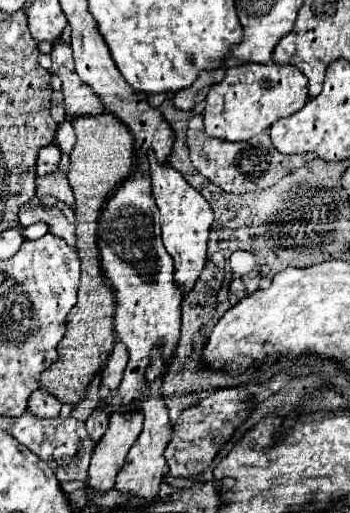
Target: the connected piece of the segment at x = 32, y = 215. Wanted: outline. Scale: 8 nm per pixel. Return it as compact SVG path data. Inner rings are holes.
M45 195L33 197L19 209L19 223L23 227L43 221L49 225L49 233L65 239L71 247L75 247L75 213L63 201Z

